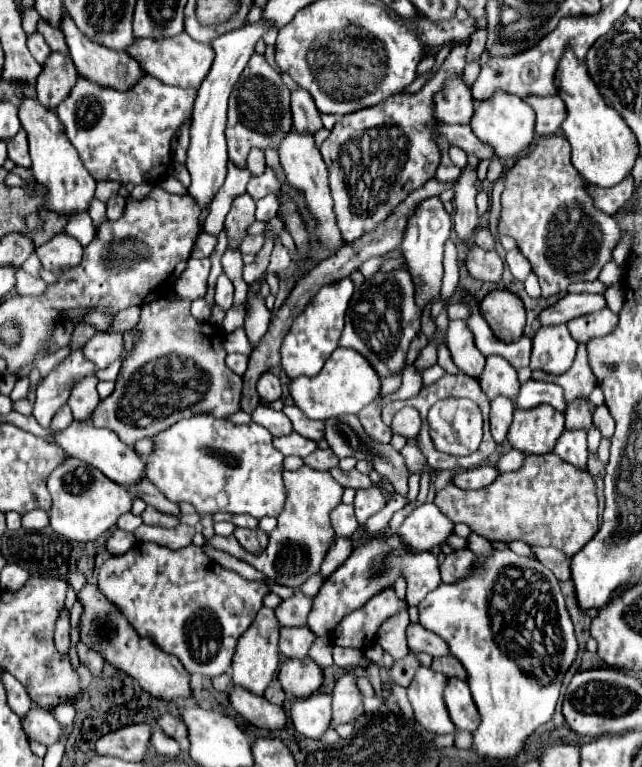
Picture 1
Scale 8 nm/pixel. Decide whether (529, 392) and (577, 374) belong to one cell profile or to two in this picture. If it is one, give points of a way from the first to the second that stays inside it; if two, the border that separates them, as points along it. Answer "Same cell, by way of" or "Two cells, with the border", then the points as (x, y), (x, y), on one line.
Two cells, with the border (531, 378), (538, 381), (547, 381), (559, 385), (564, 390), (564, 397), (567, 401), (567, 404)

